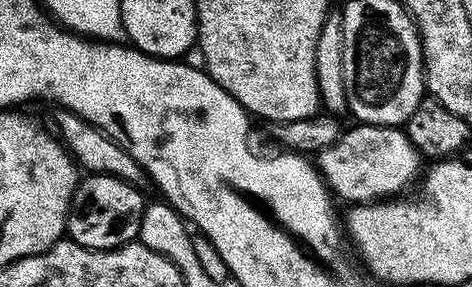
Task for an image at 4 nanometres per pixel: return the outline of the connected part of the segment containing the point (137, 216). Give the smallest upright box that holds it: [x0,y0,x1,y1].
[67,173,146,251]

